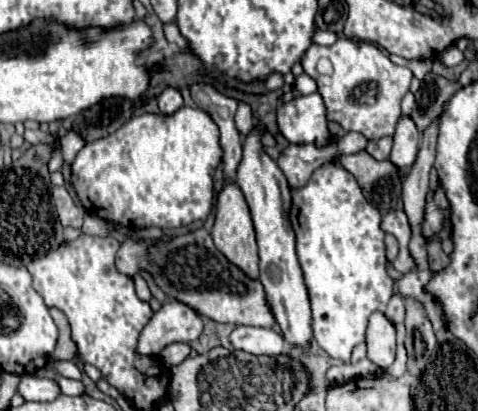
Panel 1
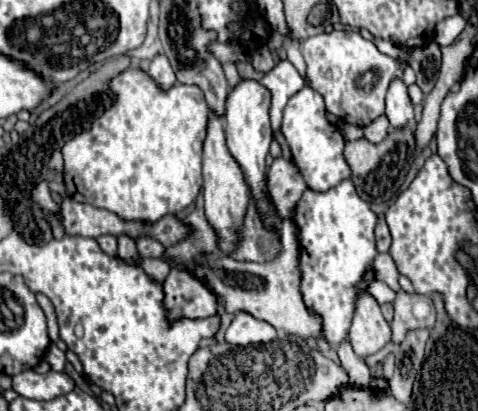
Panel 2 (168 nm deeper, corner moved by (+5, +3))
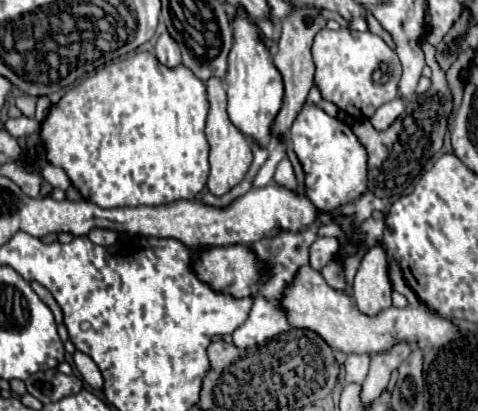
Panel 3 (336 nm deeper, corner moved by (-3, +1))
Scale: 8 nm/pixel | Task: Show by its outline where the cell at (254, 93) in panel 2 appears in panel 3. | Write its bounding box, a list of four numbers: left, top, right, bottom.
[224,8,284,146]

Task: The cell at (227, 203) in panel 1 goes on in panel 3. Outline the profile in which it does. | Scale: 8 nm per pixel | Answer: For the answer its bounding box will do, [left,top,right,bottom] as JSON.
[206,78,252,194]

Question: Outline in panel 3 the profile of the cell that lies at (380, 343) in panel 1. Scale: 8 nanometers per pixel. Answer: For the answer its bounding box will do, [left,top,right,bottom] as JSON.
[352,242,392,314]

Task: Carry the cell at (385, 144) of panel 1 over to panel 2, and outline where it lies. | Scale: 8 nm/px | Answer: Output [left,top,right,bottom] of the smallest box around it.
[364,116,388,144]

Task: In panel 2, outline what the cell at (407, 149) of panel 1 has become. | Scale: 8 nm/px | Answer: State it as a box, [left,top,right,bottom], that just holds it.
[386,80,414,130]

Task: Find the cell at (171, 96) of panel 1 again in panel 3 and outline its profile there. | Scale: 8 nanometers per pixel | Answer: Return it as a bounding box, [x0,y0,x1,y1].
[154,32,180,66]

